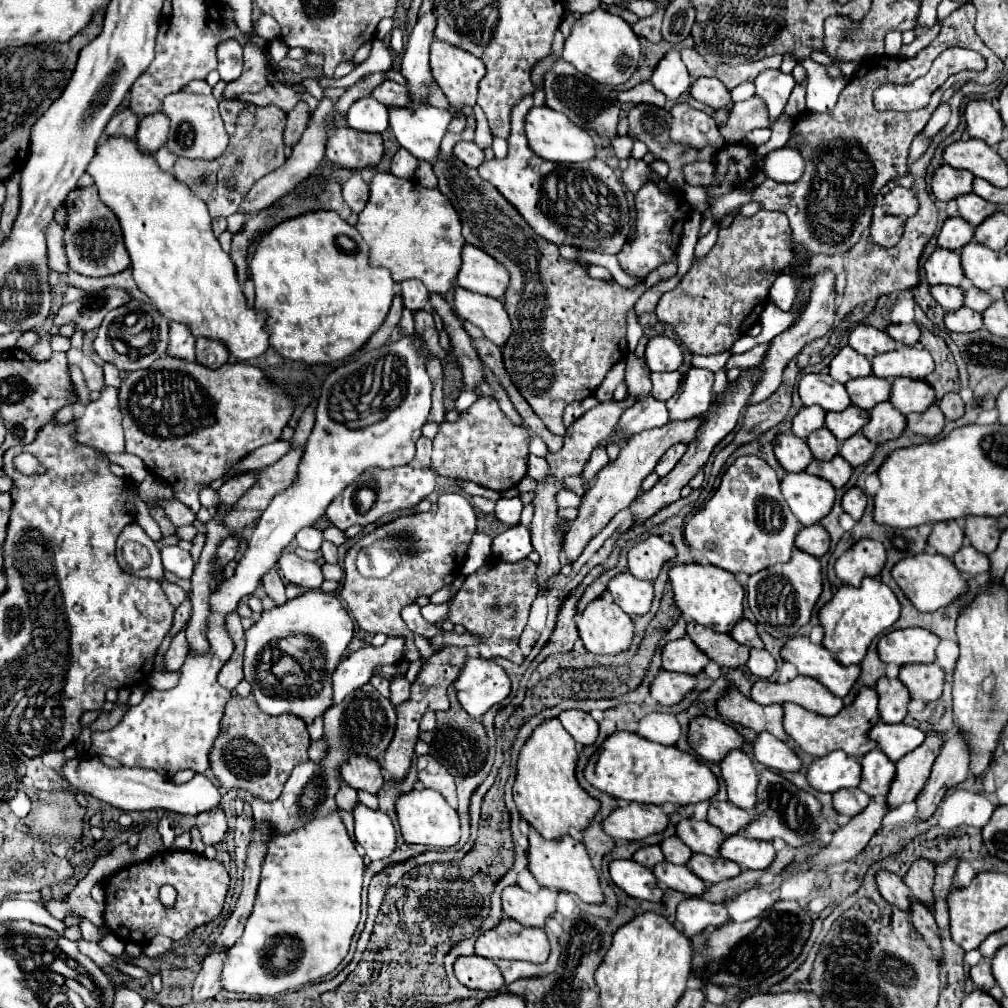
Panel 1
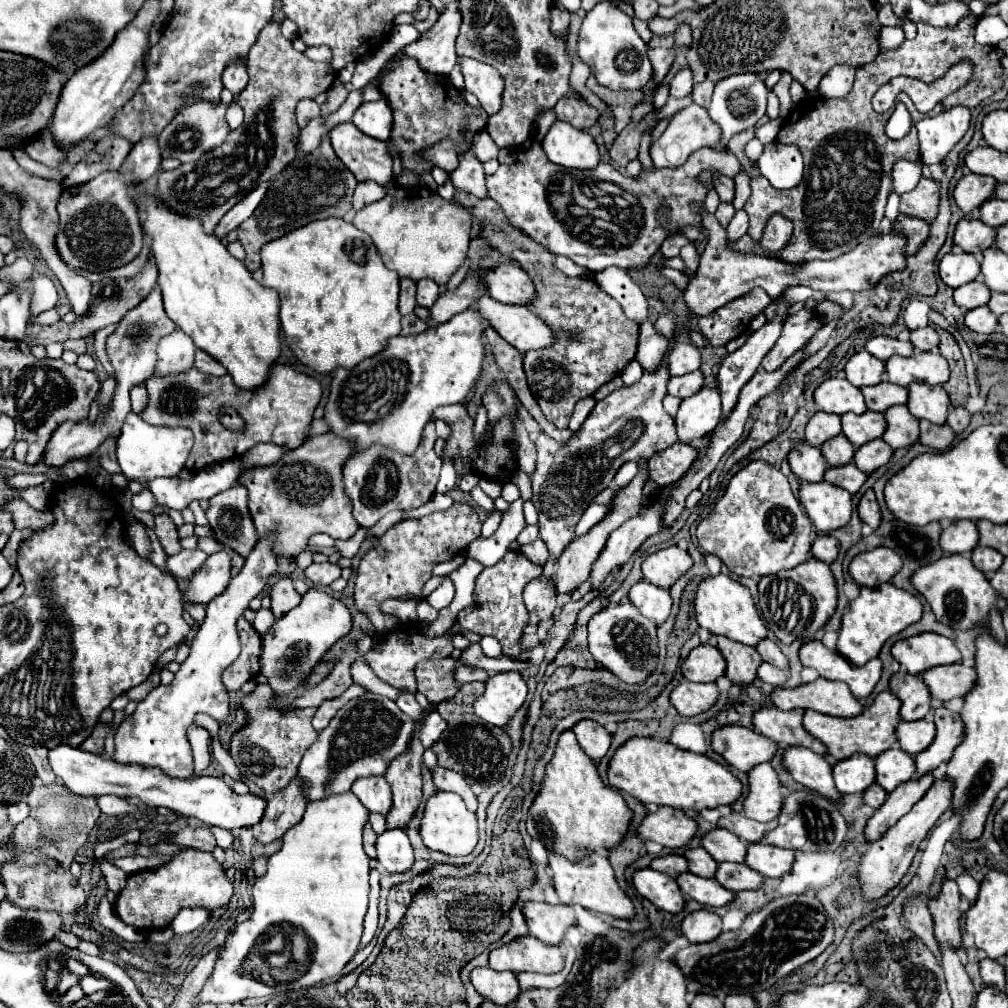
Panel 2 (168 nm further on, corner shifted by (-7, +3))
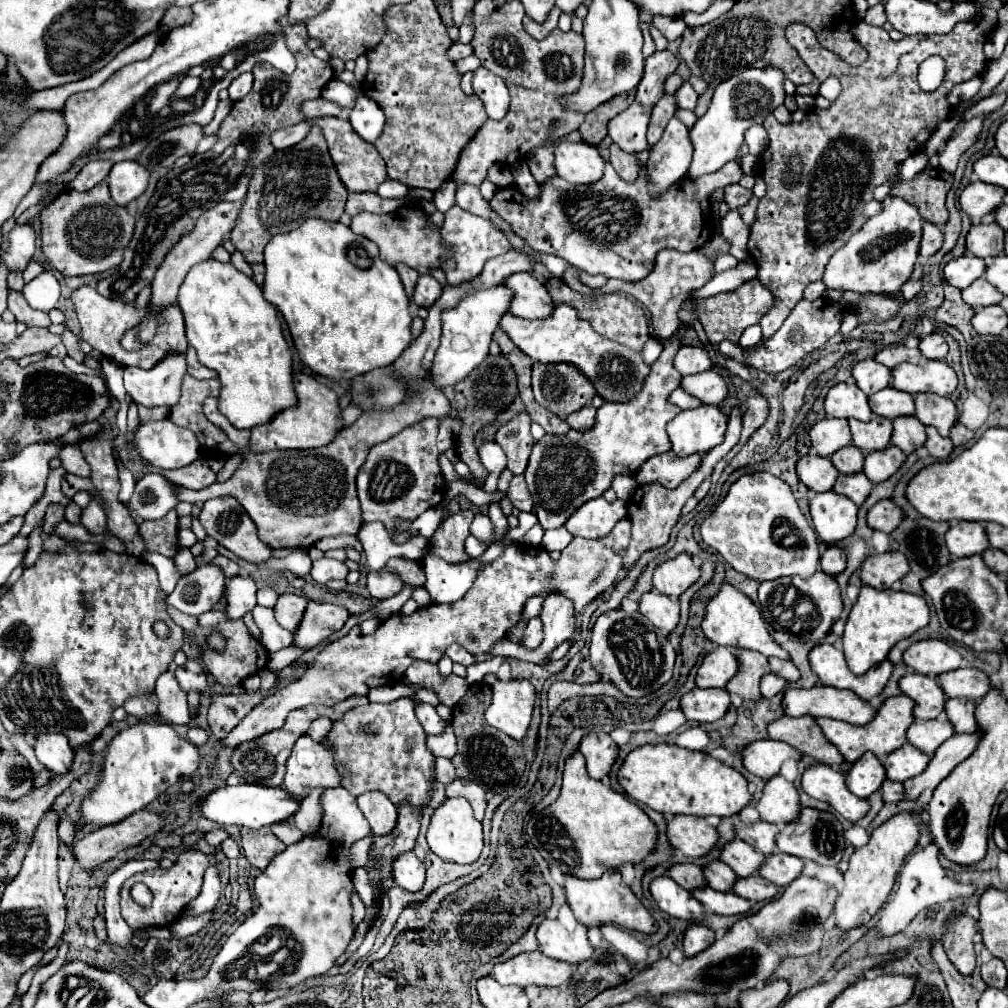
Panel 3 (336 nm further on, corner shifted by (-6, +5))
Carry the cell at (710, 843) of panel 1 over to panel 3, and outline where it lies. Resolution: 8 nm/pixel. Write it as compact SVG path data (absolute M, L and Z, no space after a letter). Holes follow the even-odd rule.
M733 839L721 849L719 859L727 863L739 877L751 877L757 875L757 869L761 867L765 855L759 855L759 851L755 851L741 839Z

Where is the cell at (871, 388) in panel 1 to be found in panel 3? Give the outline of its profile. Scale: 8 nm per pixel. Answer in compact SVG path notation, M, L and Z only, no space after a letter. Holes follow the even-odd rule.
M885 387L873 395L869 395L869 407L875 415L895 419L899 415L913 415L913 395L899 391L895 387Z

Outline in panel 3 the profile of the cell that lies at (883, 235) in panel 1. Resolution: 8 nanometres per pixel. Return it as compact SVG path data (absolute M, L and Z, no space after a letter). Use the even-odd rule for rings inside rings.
M923 223L923 237L921 237L921 245L919 245L919 255L923 259L931 257L935 251L939 251L941 243L943 243L941 229L931 223Z

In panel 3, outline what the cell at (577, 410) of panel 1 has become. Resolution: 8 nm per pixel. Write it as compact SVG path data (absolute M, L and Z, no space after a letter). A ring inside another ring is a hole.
M585 405L585 407L581 407L579 411L575 411L575 413L571 413L569 417L567 417L567 423L571 425L571 429L579 429L579 431L585 431L585 429L589 429L591 425L593 425L593 421L595 421L595 407L593 405Z

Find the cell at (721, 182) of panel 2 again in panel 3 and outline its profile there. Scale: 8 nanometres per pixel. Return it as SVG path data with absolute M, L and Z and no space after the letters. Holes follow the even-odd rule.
M733 183L733 185L729 185L729 187L725 187L725 203L729 205L729 209L737 209L737 207L741 207L743 203L747 203L749 201L749 197L751 197L753 193L749 191L749 189L743 189L741 185L737 185L737 183Z

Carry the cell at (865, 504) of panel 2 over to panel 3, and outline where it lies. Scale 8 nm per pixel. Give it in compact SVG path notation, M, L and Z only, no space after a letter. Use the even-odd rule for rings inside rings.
M889 499L877 501L867 513L867 525L871 529L879 529L885 533L891 533L897 527L899 519L903 519L903 513Z

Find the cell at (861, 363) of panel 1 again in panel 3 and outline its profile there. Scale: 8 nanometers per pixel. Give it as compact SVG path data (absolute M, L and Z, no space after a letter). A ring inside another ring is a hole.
M867 357L867 359L859 361L859 363L855 363L855 367L853 367L853 379L855 379L857 387L865 395L873 395L875 391L879 391L879 389L883 389L883 387L889 385L891 369L883 367L873 357Z

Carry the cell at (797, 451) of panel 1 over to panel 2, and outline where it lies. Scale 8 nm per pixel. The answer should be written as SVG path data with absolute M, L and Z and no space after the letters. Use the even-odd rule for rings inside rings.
M808 443L796 445L796 447L790 451L788 461L790 461L792 473L794 473L800 481L808 481L808 483L822 481L826 469L828 469L828 463L826 463L822 451L820 451L818 447L808 445Z

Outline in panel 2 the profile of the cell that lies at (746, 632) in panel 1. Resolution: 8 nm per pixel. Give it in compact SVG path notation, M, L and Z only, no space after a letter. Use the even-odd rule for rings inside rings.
M764 639L762 643L758 643L756 651L762 655L764 661L776 665L778 669L788 669L788 659L784 657L784 653L780 651L780 647L772 639Z

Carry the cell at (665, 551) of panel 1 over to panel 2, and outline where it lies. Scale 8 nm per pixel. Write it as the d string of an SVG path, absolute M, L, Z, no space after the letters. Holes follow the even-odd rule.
M672 545L668 549L660 549L646 557L642 563L644 579L656 587L670 589L686 571L692 567L692 557L680 547Z

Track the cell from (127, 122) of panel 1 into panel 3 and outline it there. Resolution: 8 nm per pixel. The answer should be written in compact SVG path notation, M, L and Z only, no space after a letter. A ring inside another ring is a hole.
M97 159L97 161L89 161L81 171L79 175L69 181L69 189L75 189L75 191L89 191L91 187L95 187L99 181L105 181L105 177L109 175L113 167L113 161L107 161L107 159Z

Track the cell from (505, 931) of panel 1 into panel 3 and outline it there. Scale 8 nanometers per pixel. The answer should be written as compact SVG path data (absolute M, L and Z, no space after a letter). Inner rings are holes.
M539 949L515 955L503 963L495 963L493 977L501 985L545 985L559 987L571 979L571 965L543 955Z

